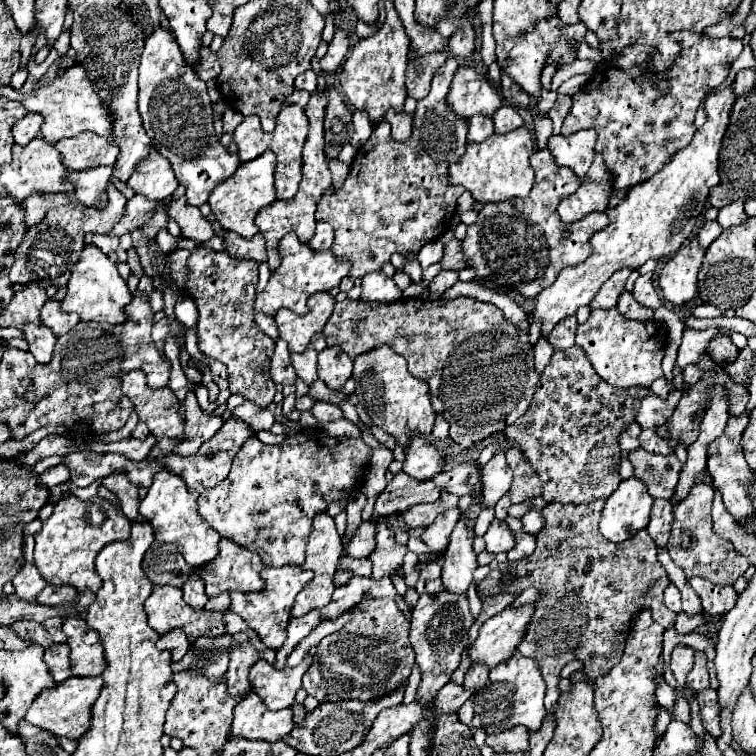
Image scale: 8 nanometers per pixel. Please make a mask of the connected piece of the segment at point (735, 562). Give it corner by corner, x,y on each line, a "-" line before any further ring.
697,483
689,499
677,503
673,507
673,529
671,529
671,539
667,545
669,555
673,561
685,571
687,577
703,577
715,585
733,585
749,567
749,561
741,557
731,541
721,539
713,531
713,521
711,521
711,505
713,505
713,485

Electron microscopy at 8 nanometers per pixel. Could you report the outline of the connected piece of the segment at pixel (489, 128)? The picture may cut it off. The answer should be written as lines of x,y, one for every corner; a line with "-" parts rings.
475,115
473,119
469,119
469,135
467,141
469,143
481,143
487,137
491,137
493,131
493,119
487,115

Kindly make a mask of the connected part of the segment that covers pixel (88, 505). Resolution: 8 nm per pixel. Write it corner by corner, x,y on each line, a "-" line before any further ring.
97,495
87,501
65,497
57,501
53,515
43,521
41,533
35,535
35,567
51,585
71,585
79,593
85,589
95,593
101,587
101,579
95,573
97,553
113,541
125,541
129,531
131,521
111,501
105,501

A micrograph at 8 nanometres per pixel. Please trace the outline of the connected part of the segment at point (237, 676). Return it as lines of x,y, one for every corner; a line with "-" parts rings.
247,631
235,633
233,639
231,639
229,667
227,667
227,673
225,673
225,679
227,679
231,693
243,693
245,689
249,689
249,669
259,659
267,659
267,661
273,663
275,651
273,649
257,651
249,641

